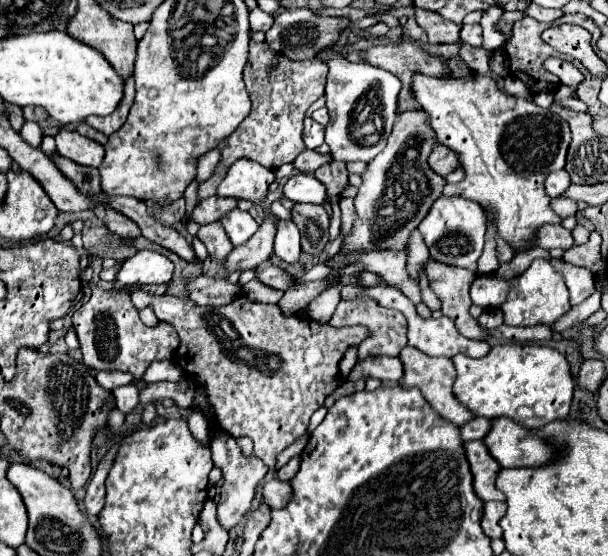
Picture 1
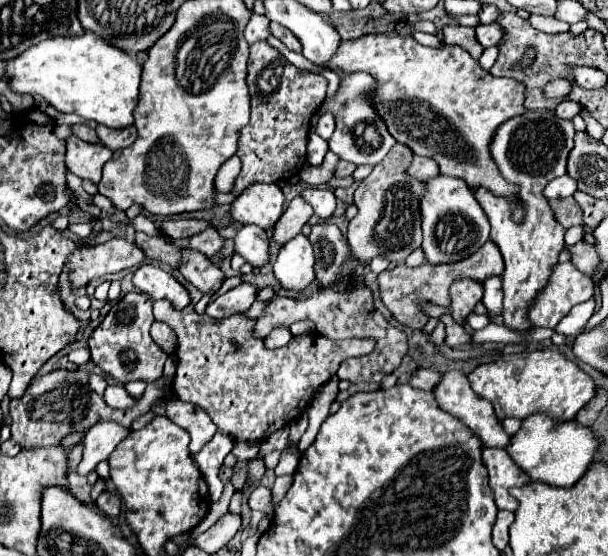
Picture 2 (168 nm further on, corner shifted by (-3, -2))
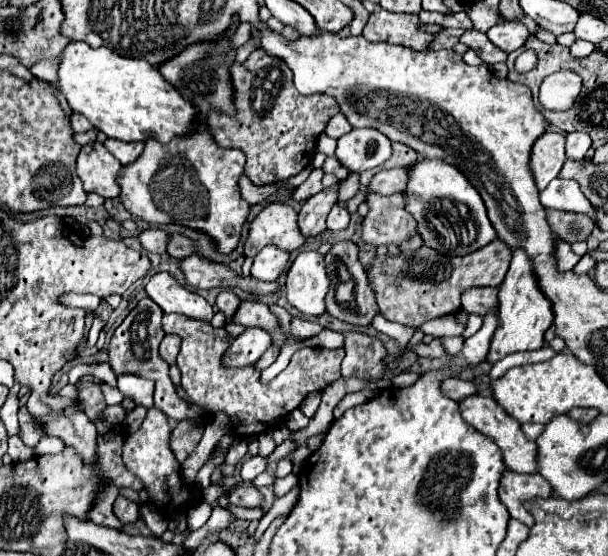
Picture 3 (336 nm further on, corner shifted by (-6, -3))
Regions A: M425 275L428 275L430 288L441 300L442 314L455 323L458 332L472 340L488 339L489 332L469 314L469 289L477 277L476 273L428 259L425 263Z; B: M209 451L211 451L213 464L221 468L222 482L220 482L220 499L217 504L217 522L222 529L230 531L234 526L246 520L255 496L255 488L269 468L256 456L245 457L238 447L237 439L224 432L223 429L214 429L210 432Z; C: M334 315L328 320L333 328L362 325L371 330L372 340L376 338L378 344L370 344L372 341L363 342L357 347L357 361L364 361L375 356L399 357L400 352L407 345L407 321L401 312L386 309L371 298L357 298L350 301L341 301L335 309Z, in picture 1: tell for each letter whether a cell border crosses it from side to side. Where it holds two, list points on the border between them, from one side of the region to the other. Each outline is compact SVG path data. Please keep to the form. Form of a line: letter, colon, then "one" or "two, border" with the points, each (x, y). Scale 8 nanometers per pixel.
A: one
B: one
C: one

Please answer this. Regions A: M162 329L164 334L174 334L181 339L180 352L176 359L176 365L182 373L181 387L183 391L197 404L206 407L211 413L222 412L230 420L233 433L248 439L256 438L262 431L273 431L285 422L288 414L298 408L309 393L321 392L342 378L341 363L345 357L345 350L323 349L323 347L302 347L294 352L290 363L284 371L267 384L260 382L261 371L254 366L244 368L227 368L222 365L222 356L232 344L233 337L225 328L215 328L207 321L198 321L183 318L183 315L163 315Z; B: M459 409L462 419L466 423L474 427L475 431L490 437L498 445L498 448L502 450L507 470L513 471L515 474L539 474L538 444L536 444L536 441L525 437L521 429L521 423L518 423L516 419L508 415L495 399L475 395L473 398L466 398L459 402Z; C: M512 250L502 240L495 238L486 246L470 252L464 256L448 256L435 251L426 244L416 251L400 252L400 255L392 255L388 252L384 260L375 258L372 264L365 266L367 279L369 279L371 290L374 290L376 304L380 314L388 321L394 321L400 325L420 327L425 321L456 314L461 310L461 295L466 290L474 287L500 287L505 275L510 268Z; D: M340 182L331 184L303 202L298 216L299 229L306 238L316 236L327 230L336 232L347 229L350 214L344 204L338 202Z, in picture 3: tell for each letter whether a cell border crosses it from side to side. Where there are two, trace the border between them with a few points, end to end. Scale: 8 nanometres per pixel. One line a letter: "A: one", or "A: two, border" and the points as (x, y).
A: one
B: one
C: one
D: two, border (337, 201), (326, 216), (327, 229)

